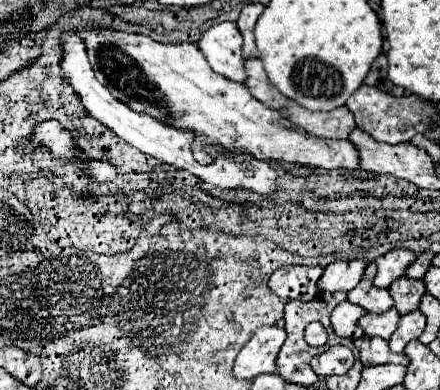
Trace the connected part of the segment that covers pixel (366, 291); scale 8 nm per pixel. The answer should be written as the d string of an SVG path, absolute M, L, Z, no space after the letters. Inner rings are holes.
M371 261L367 265L359 285L353 291L349 291L349 301L355 305L361 305L369 313L383 313L389 307L393 307L393 299L389 295L389 289L373 287L375 273L377 273L377 265Z

